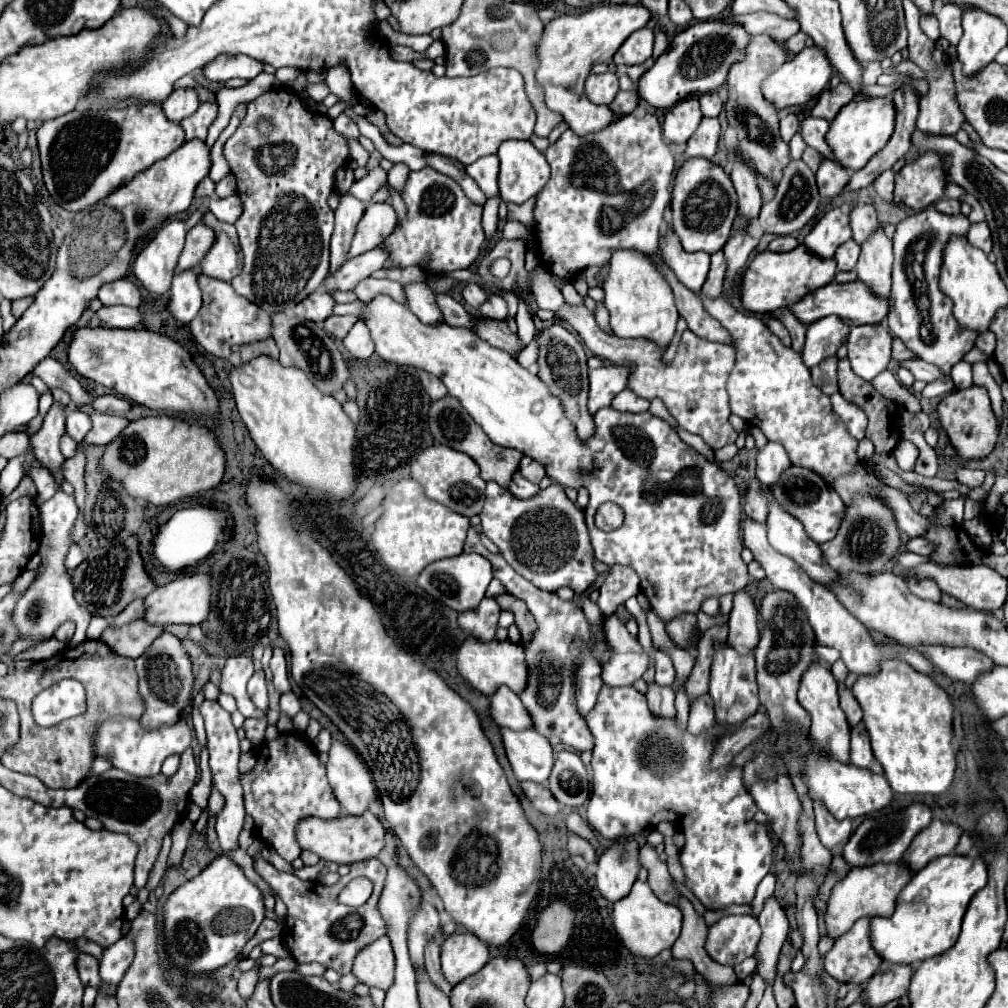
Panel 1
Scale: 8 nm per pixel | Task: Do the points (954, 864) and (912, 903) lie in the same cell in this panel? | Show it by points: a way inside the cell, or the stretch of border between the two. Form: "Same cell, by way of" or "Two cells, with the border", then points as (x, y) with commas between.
Same cell, by way of (950, 871), (937, 890), (929, 900)

